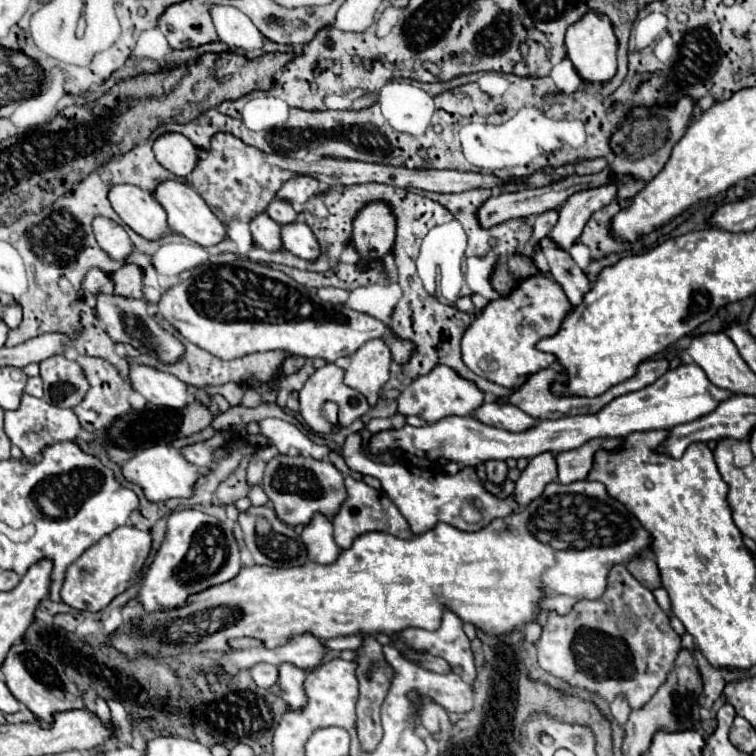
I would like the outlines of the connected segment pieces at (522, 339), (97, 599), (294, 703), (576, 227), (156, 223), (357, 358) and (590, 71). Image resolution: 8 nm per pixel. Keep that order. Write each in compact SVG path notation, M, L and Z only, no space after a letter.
M544 274L526 278L510 296L492 300L470 324L462 338L464 364L478 376L496 382L504 388L518 390L528 376L556 362L556 356L538 352L536 344L542 338L554 336L570 312L570 302L560 284Z
M132 526L116 528L116 532L104 536L104 540L88 548L74 564L68 566L66 580L60 590L62 602L82 612L104 610L118 594L122 594L126 588L138 582L138 574L146 562L150 544L152 544L150 532L142 532Z
M282 664L280 666L280 690L282 690L282 700L288 706L288 710L304 710L306 696L304 696L304 680L306 672L292 666L292 664Z
M608 184L596 190L584 190L584 192L576 192L574 196L570 196L566 200L566 204L560 208L560 218L558 224L552 228L550 232L550 240L564 250L570 250L570 246L578 240L578 236L582 234L584 224L588 222L588 218L600 210L602 206L610 204L612 200L616 200L616 186Z
M112 186L108 198L122 222L138 236L146 240L158 240L170 232L164 208L154 200L152 194L140 190L138 186Z
M368 340L350 356L350 364L344 372L344 382L362 392L368 404L374 408L382 386L390 376L392 354L382 340Z
M588 12L582 20L572 24L566 32L566 48L568 48L568 58L574 66L574 70L580 74L584 82L600 82L606 84L614 78L616 74L616 36L614 28L608 20L606 14L596 14Z

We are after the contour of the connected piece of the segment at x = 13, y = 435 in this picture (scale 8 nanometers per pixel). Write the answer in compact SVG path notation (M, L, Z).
M24 394L20 408L6 412L6 416L4 416L4 430L10 436L12 444L16 444L24 452L26 460L32 462L32 464L38 464L40 462L40 452L44 448L48 448L52 444L58 444L58 442L74 440L76 434L82 428L80 428L80 422L78 422L78 418L76 418L76 414L72 410L56 408L54 404L48 404L48 402L40 400L40 398Z

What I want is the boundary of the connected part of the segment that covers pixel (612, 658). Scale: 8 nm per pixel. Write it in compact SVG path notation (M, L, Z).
M618 564L612 568L608 578L608 590L600 600L580 600L566 616L560 614L548 616L548 622L542 628L542 636L536 642L536 648L538 648L538 664L548 674L564 680L574 688L588 690L590 694L606 702L612 702L616 696L624 696L632 710L640 710L668 678L668 672L674 668L674 660L682 646L680 646L680 636L670 626L668 616L656 604L654 594L646 590L626 570L626 566Z

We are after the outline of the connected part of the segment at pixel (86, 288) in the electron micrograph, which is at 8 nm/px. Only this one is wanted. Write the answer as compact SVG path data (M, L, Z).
M92 268L86 278L82 280L82 288L80 288L80 298L92 298L96 296L96 292L104 292L104 294L110 294L114 288L110 276L106 276L102 270L98 268Z

